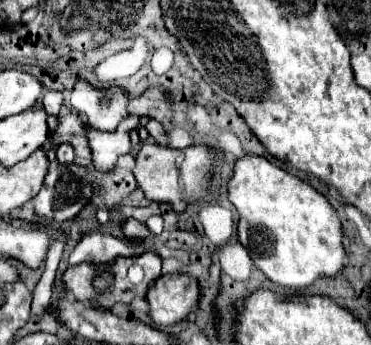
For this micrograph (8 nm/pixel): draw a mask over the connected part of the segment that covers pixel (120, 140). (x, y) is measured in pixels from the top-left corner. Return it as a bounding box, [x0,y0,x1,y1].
[84,117,140,173]

